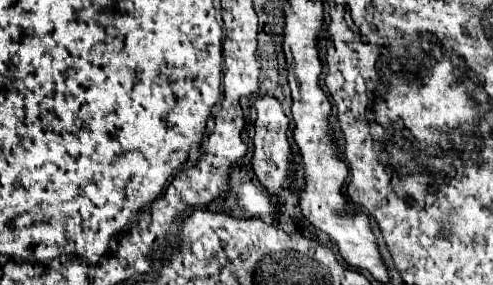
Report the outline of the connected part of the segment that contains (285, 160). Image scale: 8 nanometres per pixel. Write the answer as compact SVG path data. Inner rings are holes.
M260 95L254 101L254 107L258 109L256 117L256 135L254 135L254 155L252 155L252 169L258 177L258 181L274 195L278 195L284 189L284 181L294 181L292 175L292 153L290 153L290 143L286 139L286 129L288 129L288 117L282 111L282 105L276 97L272 95Z

